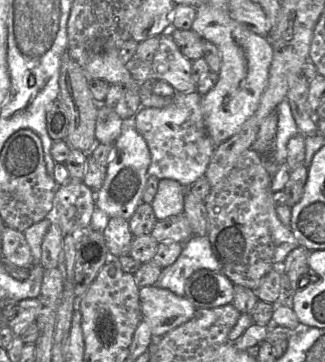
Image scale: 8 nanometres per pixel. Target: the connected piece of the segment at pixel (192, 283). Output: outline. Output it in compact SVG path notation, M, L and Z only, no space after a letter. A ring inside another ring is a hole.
M195 271L185 285L185 296L198 308L216 308L232 303L234 284L222 272Z

